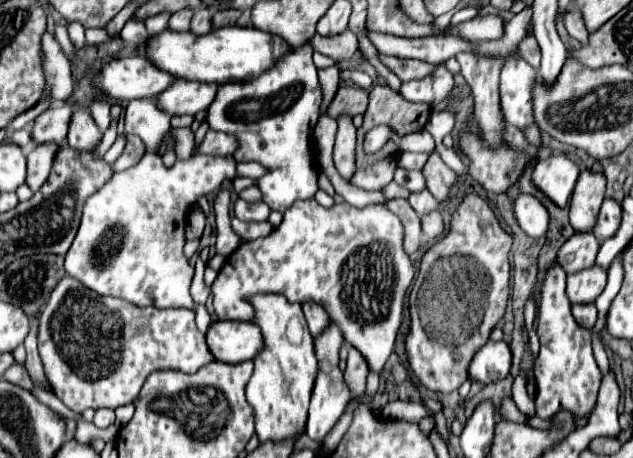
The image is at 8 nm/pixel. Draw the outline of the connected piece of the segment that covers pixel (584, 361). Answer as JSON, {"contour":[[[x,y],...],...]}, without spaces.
{"contour":[[[554,260],[546,270],[544,282],[538,288],[538,326],[536,334],[540,338],[540,356],[536,360],[536,414],[540,418],[554,418],[558,412],[566,410],[574,416],[586,416],[596,404],[600,388],[600,368],[592,356],[590,332],[574,320],[570,312],[570,300],[566,296],[566,272]]]}

